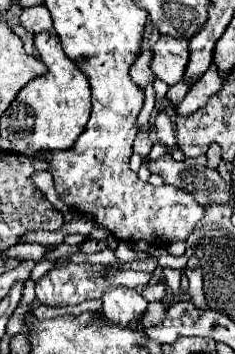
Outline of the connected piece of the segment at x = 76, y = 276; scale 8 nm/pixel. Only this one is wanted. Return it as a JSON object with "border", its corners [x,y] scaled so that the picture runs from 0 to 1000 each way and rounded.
{"border":[[[285,743],[268,754],[234,754],[226,766],[209,766],[191,782],[174,782],[157,794],[149,828],[157,845],[183,862],[328,862],[353,856],[370,845],[430,845],[430,833],[472,816],[481,805],[532,805],[532,811],[583,811],[583,805],[626,805],[643,794],[651,777],[617,768],[574,766],[498,766],[472,749],[311,749]]]}

